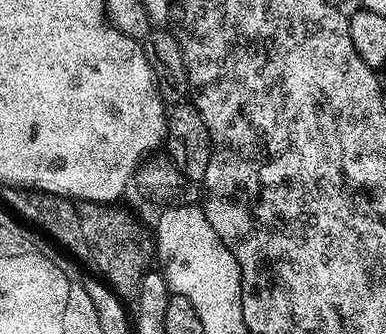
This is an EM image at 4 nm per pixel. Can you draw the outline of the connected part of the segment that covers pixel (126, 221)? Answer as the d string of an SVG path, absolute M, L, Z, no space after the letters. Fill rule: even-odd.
M80 202L80 223L82 236L88 245L90 262L97 266L99 277L122 300L135 299L142 276L153 265L154 238L132 214L127 214L116 204L106 202ZM100 269L100 270L99 270Z

